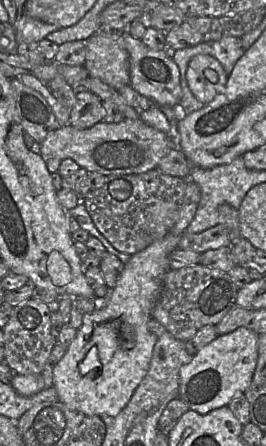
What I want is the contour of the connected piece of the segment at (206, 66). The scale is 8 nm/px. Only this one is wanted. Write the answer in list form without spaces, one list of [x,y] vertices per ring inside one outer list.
[[[206,54],[195,55],[189,62],[186,80],[195,98],[208,104],[226,86],[228,80],[222,64],[213,56]]]

